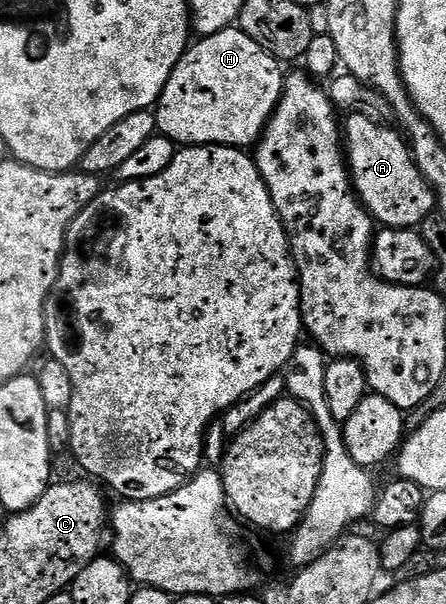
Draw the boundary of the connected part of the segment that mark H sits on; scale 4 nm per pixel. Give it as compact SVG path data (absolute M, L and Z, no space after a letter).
M237 26L201 37L187 49L164 86L156 105L158 132L178 146L223 144L246 150L249 144L257 145L282 97L282 68L275 56Z

